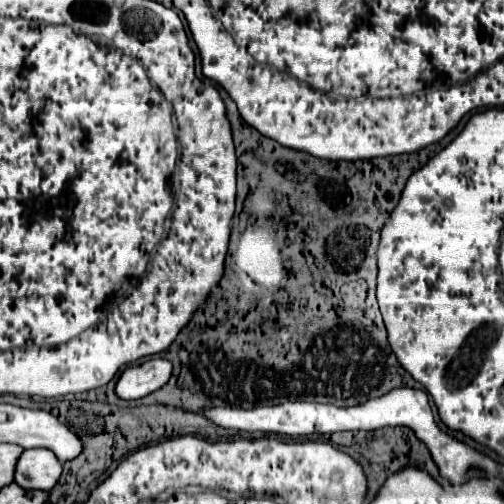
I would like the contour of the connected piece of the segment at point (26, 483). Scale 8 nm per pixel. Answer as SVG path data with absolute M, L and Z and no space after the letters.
M27 449L17 459L13 481L23 489L49 491L61 477L59 459L47 449Z

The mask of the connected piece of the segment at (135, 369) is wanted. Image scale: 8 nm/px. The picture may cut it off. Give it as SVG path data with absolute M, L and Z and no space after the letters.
M149 359L141 365L131 365L121 373L115 393L121 399L141 399L157 391L157 387L163 387L169 379L169 371L171 363L165 359Z

